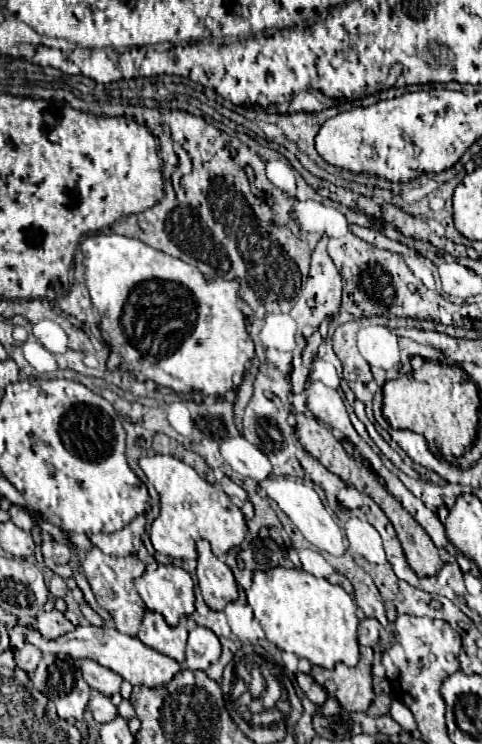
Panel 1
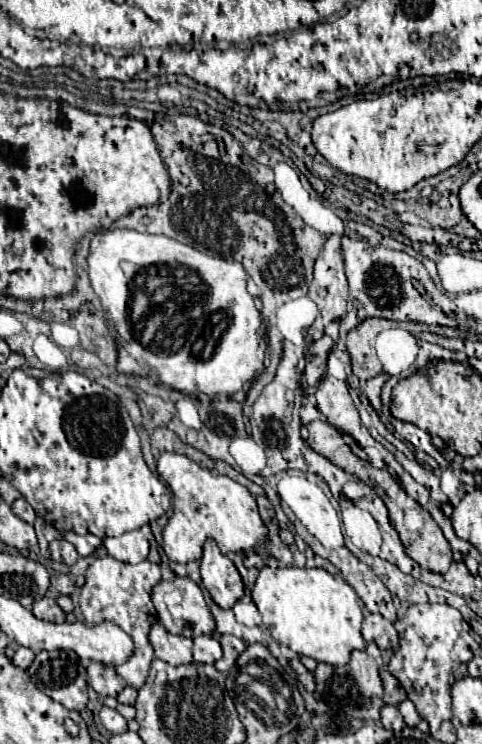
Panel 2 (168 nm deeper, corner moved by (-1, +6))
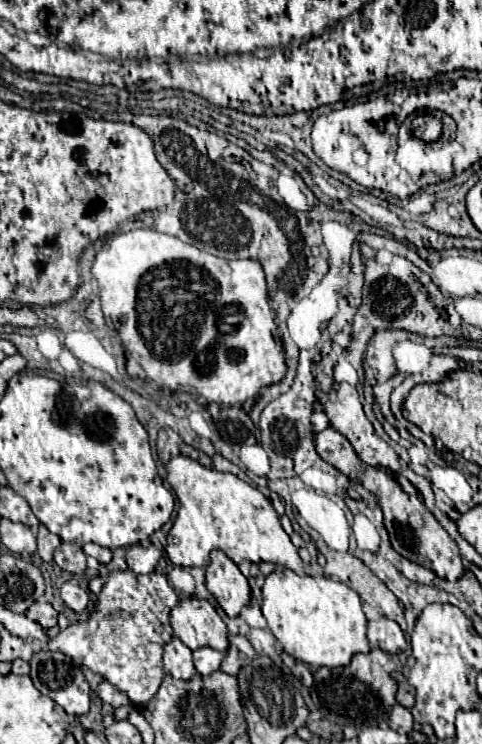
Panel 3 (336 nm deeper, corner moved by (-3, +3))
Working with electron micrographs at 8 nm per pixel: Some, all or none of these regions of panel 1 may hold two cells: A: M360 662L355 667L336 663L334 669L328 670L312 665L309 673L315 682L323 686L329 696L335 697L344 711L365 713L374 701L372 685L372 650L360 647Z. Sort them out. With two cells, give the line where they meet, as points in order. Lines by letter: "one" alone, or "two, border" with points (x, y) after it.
A: one

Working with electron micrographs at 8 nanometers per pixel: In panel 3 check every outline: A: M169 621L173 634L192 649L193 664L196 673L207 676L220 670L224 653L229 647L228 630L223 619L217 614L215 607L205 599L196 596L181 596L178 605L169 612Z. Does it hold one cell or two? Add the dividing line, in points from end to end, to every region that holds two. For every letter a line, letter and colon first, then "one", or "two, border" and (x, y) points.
A: two, border (192, 651), (200, 646), (208, 645), (217, 648), (223, 653)

